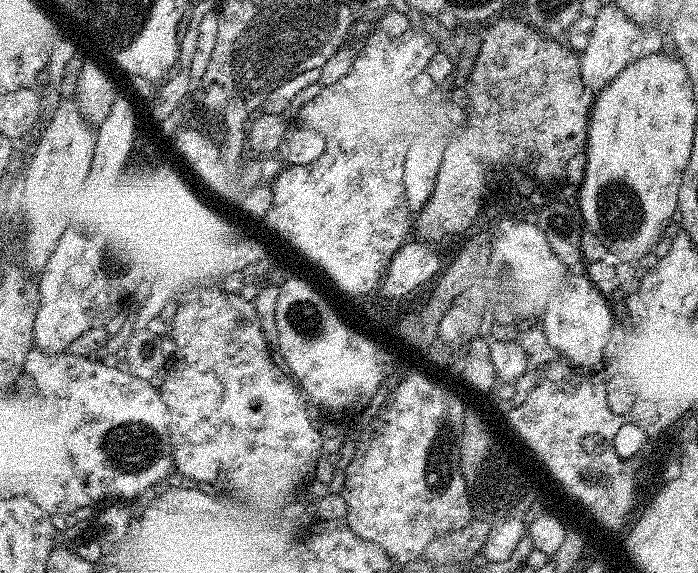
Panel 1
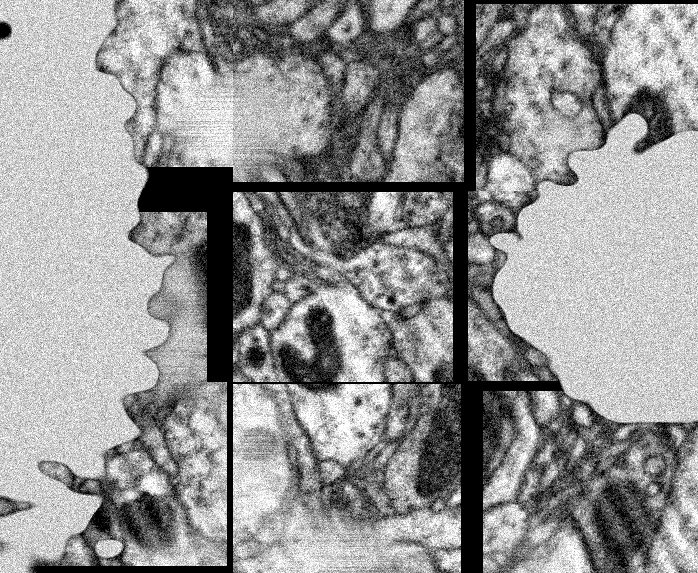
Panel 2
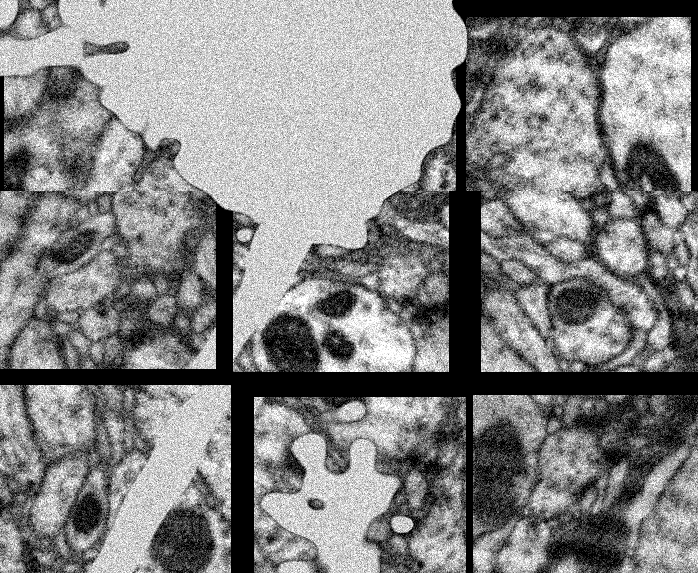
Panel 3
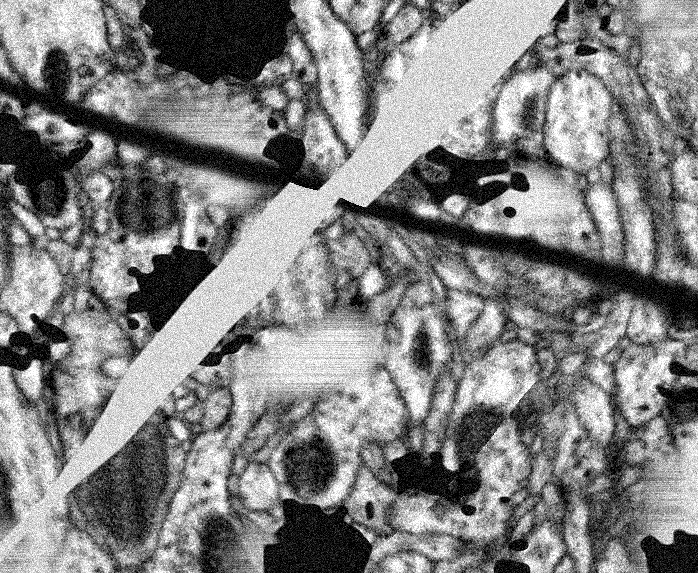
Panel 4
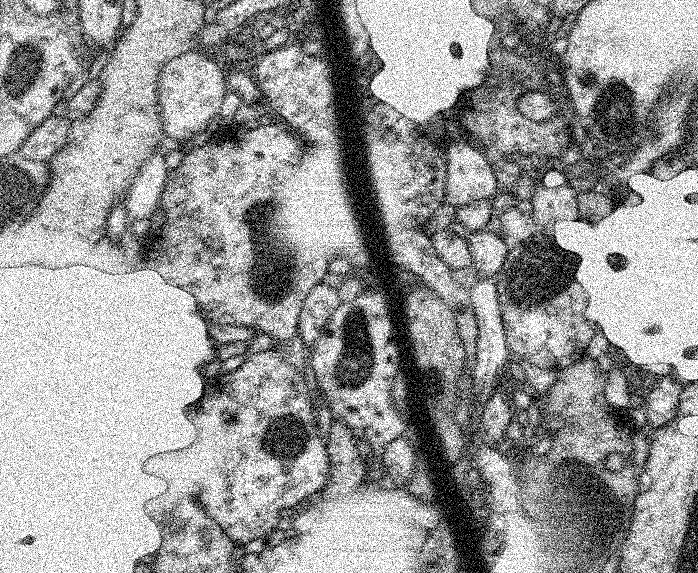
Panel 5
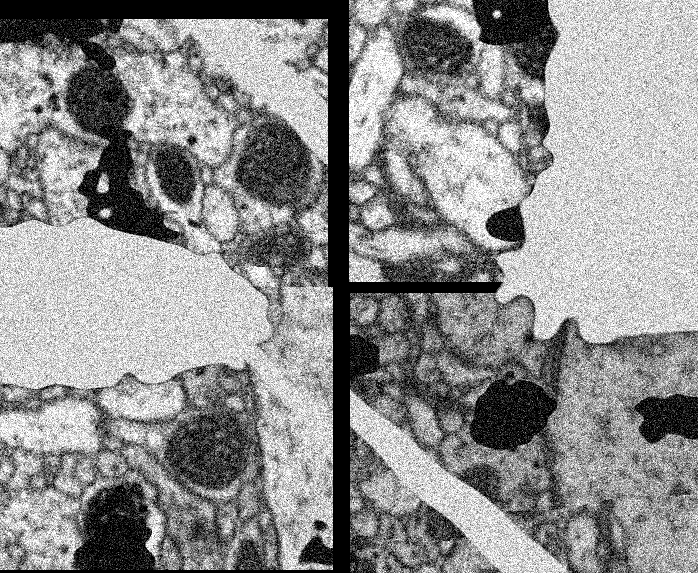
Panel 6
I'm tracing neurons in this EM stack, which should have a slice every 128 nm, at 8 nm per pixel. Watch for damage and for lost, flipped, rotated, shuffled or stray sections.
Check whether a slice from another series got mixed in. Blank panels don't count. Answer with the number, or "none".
6

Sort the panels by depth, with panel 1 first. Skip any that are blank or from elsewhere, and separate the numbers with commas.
1, 3, 2, 5, 4

